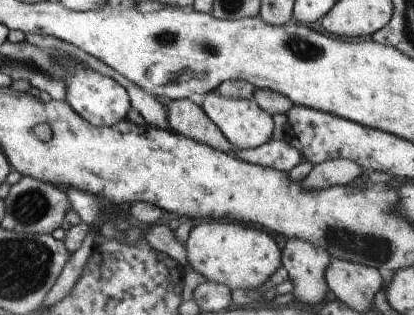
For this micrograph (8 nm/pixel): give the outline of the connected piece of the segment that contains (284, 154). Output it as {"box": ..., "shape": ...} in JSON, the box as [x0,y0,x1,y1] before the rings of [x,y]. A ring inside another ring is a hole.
{"box":[237,140,302,172],"shape":[[[268,140],[258,147],[242,150],[237,158],[283,172],[290,171],[302,162],[300,152],[283,140]]]}

